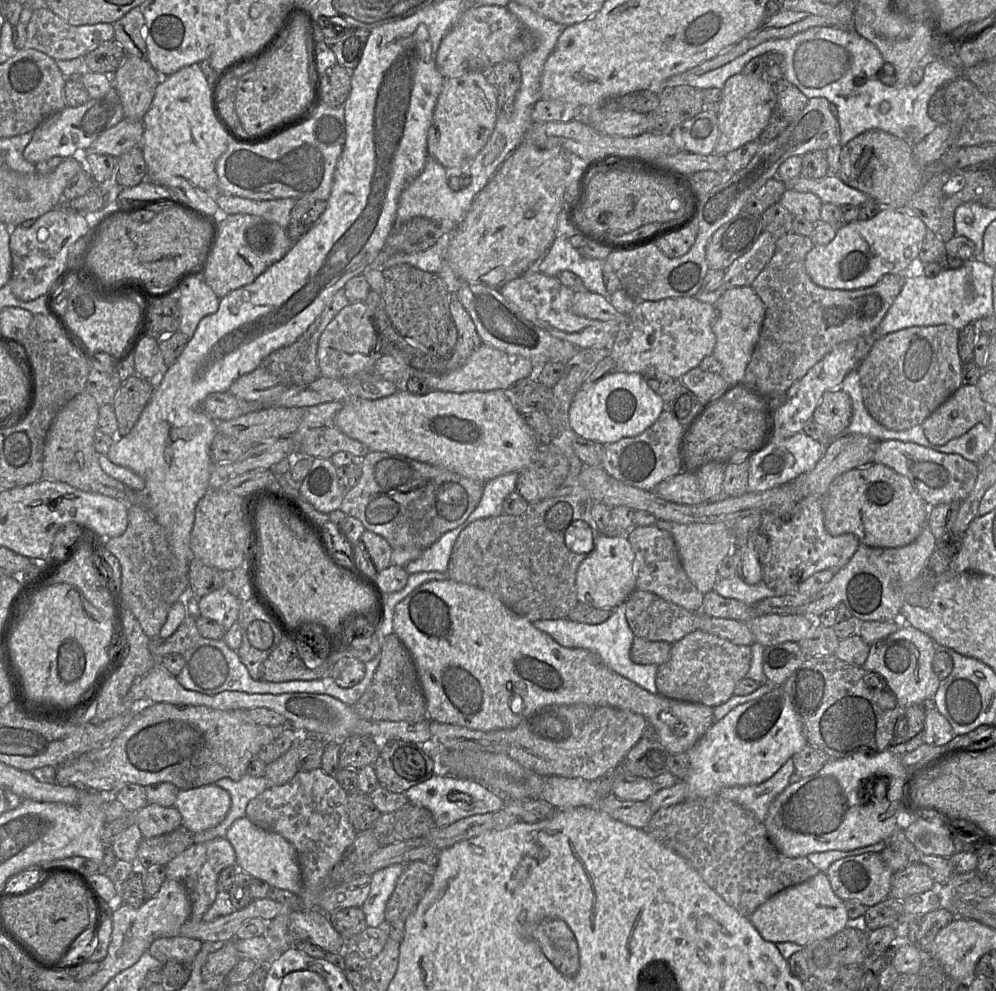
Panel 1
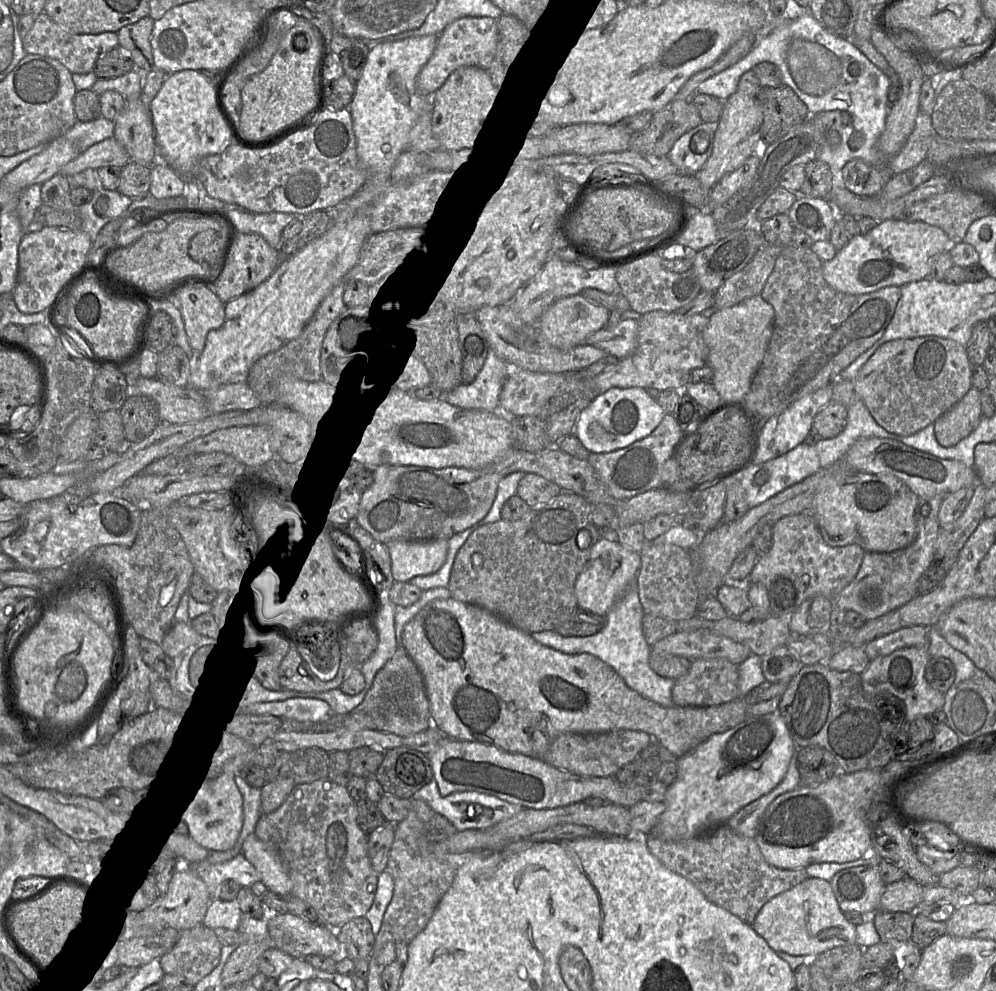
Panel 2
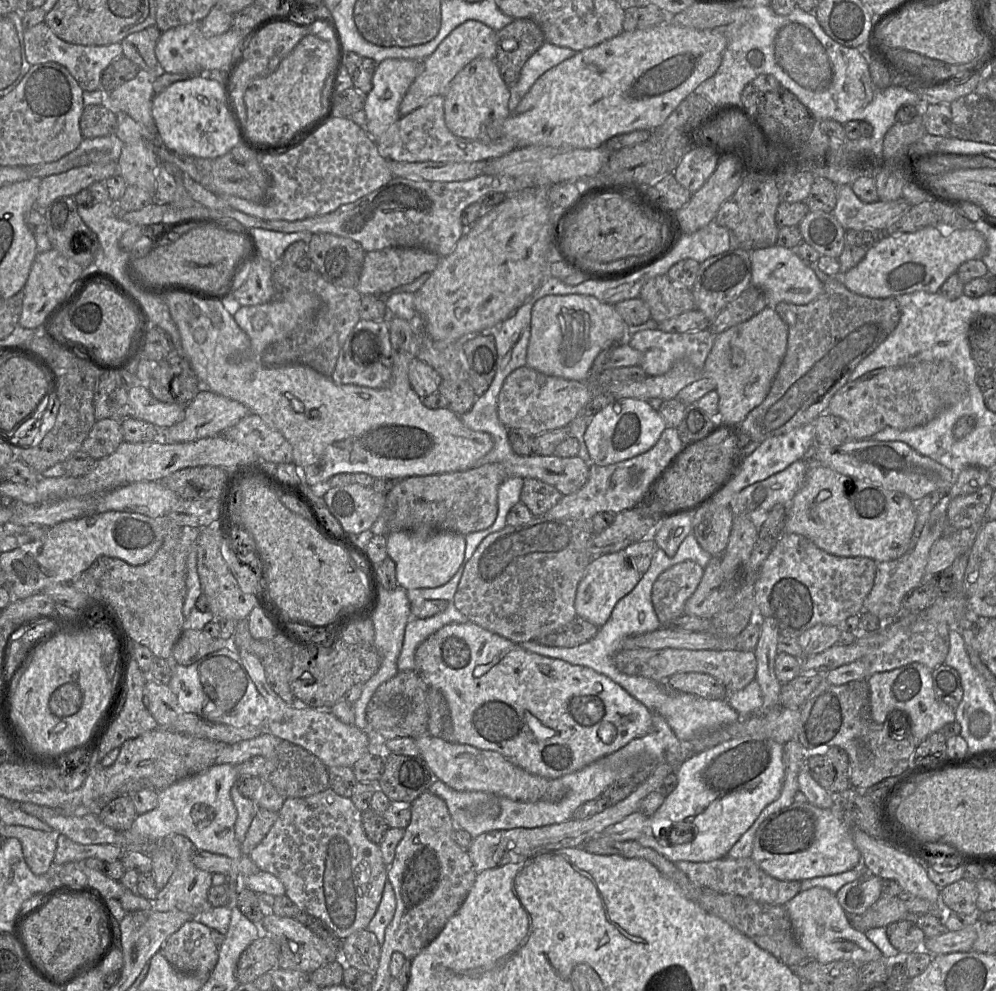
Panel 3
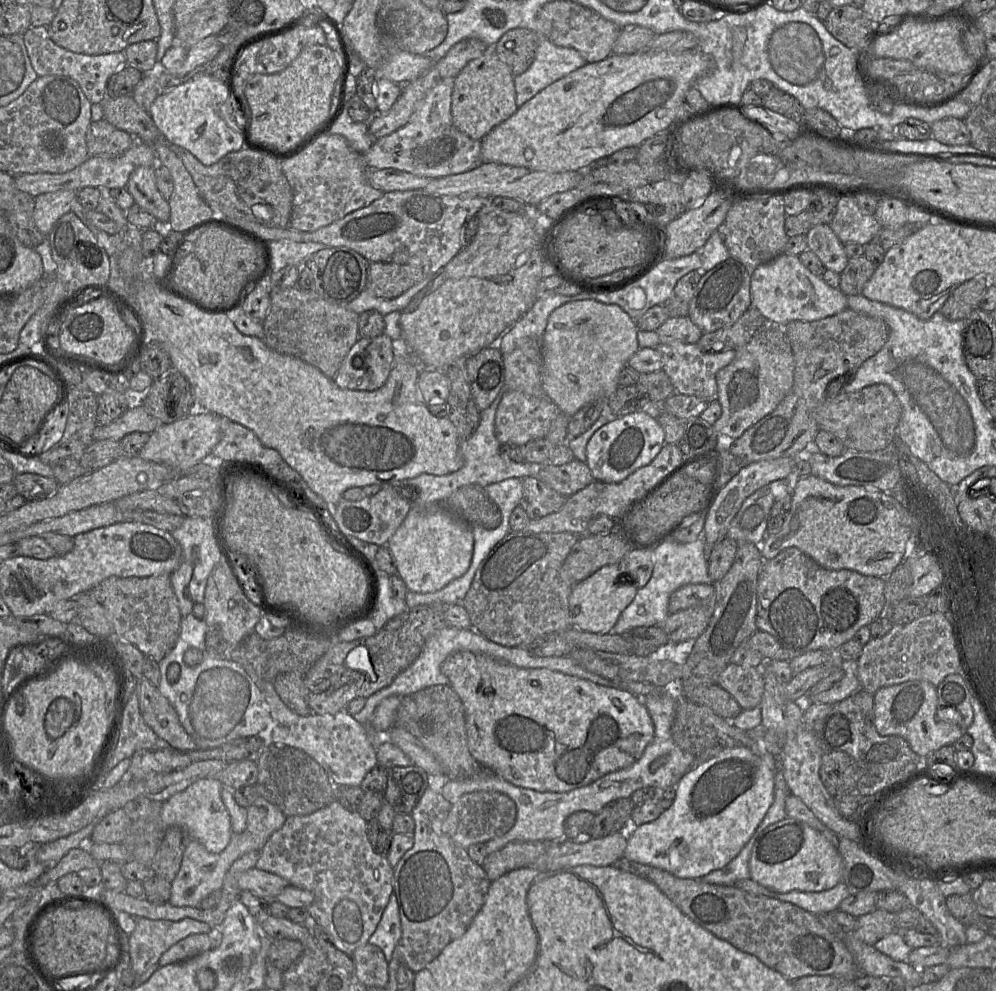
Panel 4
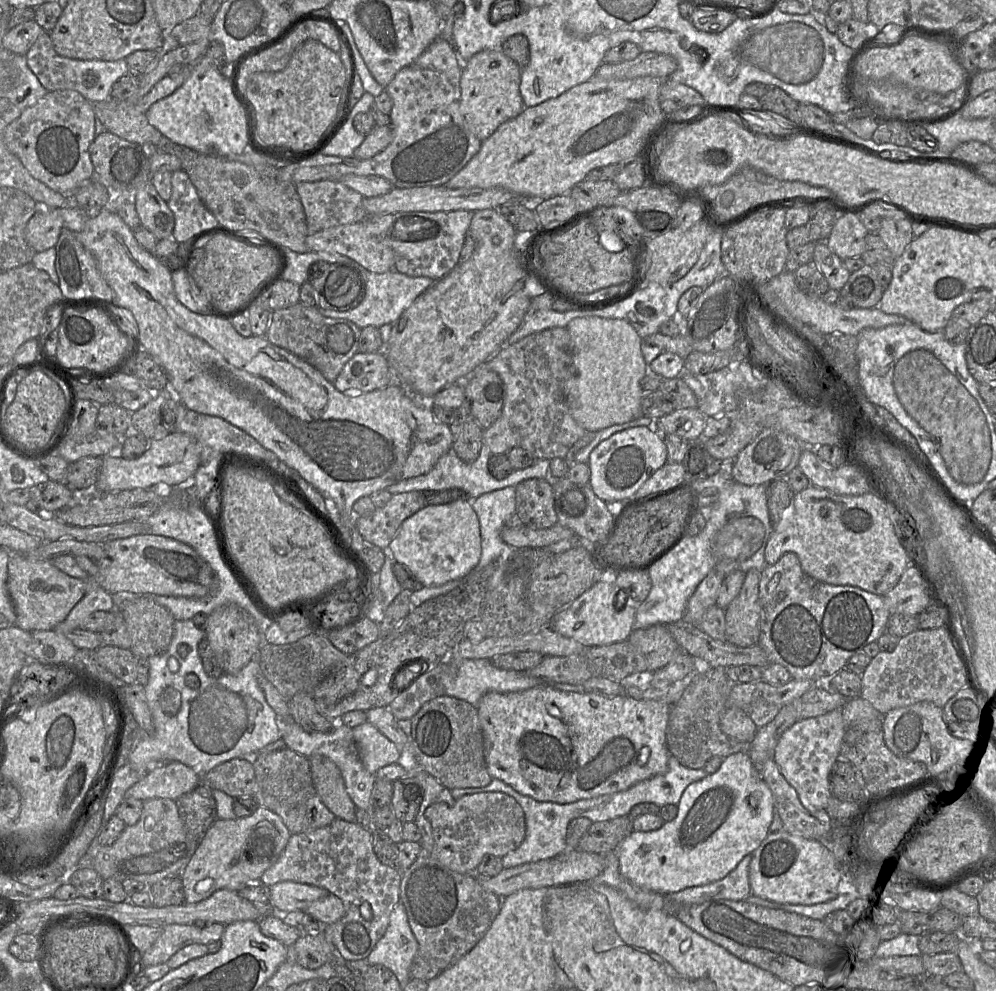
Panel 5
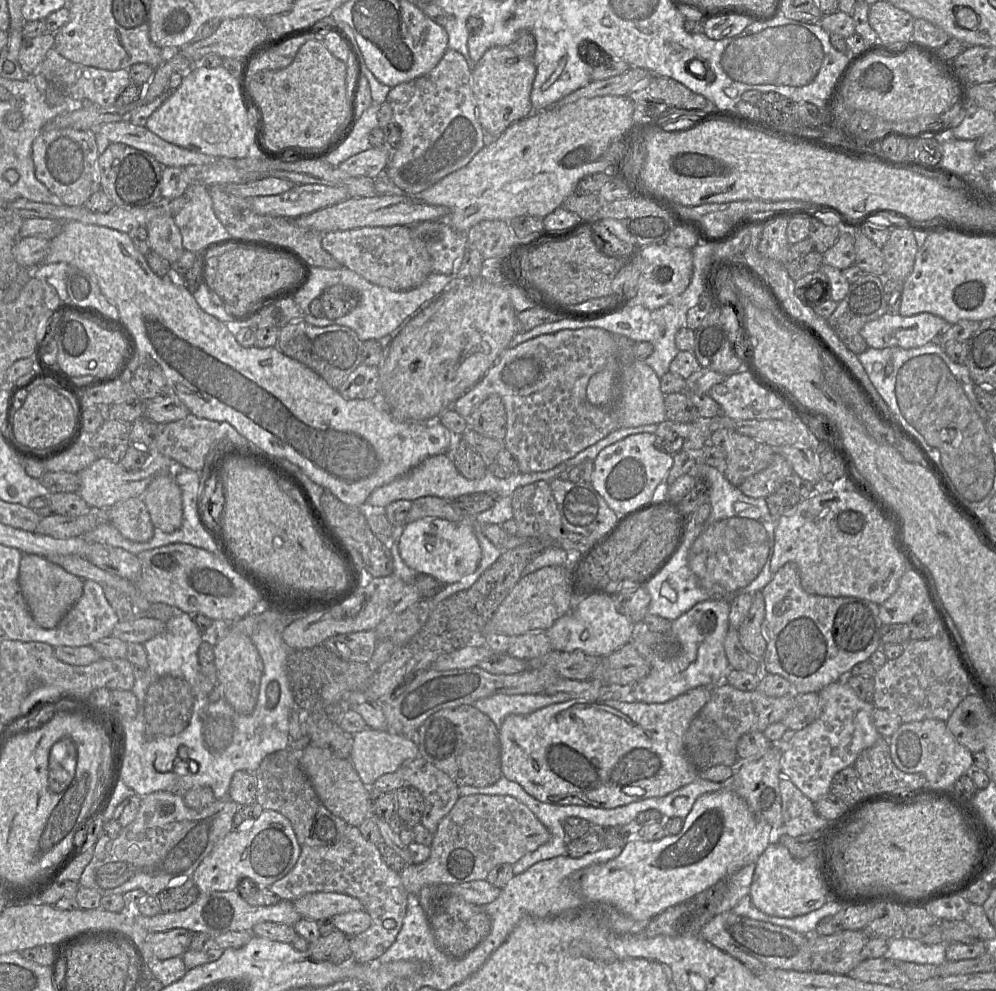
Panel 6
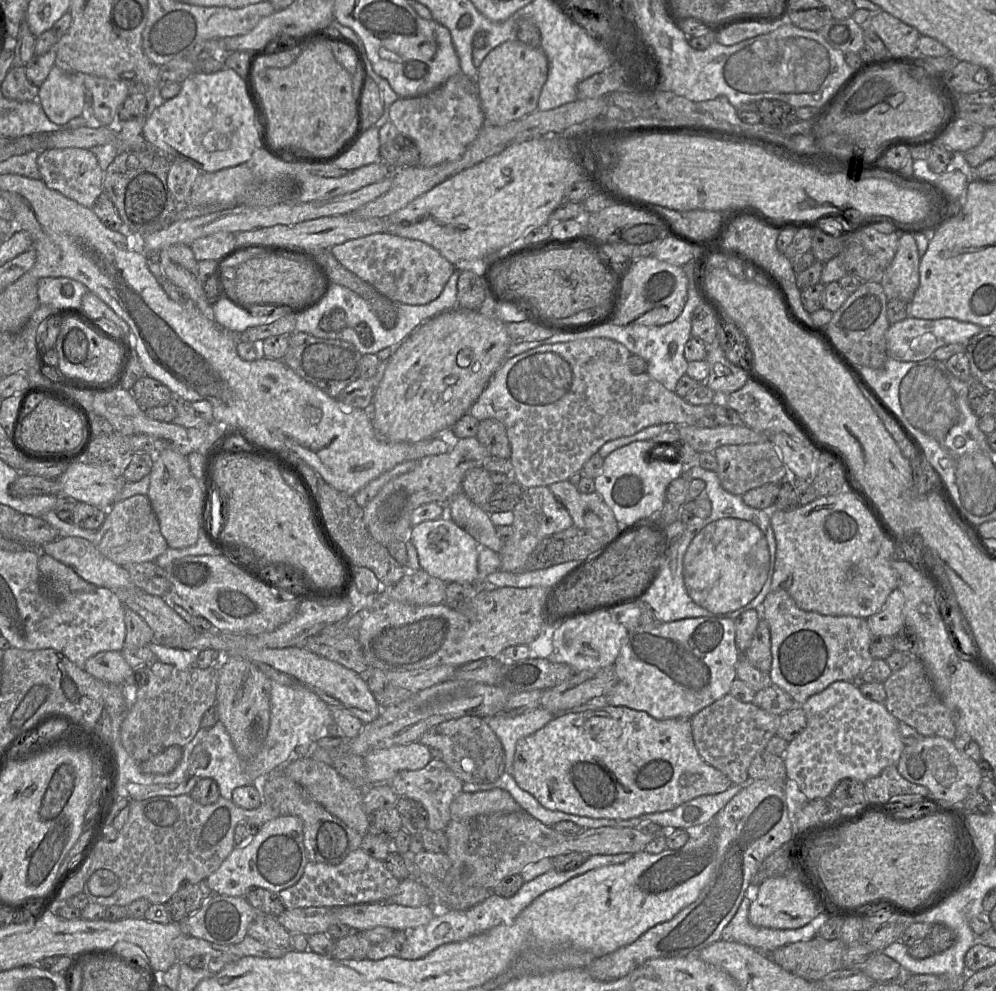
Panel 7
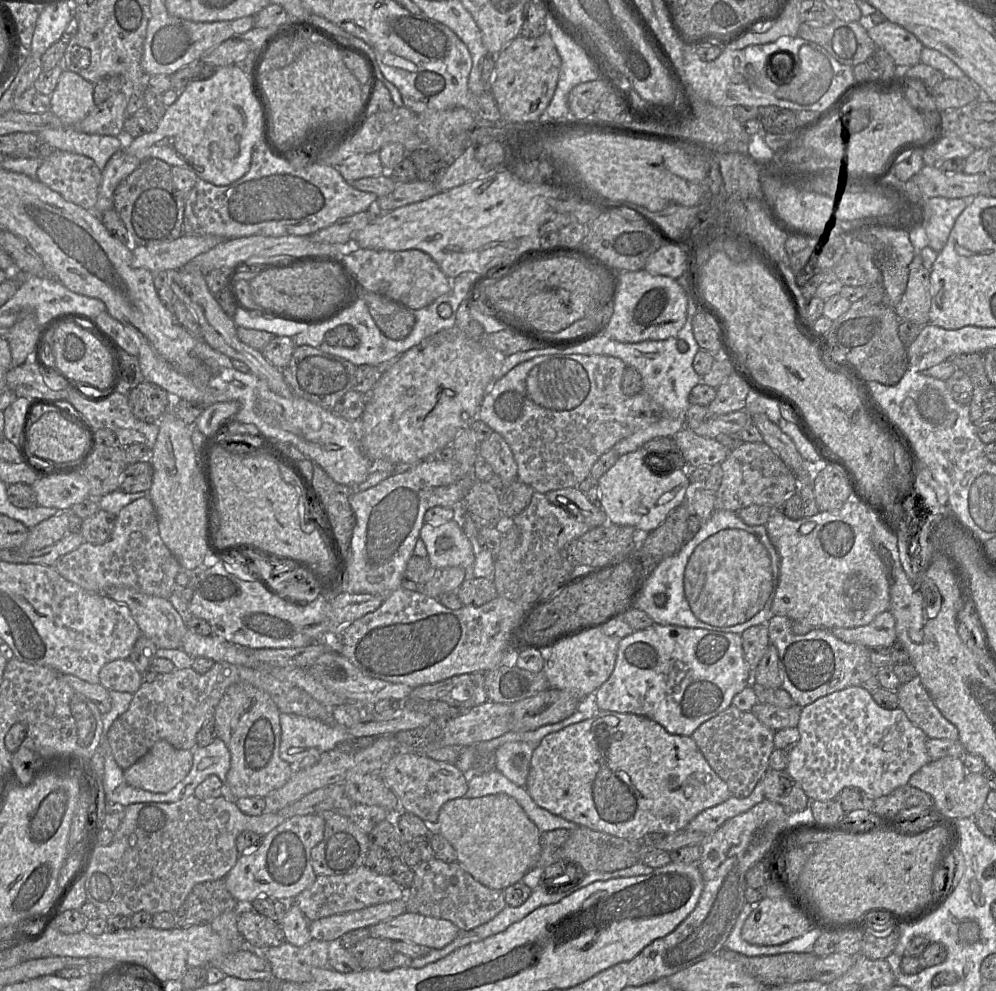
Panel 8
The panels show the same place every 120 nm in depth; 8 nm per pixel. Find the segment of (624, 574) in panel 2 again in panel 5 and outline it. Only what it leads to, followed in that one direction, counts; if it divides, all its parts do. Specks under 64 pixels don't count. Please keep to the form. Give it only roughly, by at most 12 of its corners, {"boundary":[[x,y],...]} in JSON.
{"boundary":[[597,582],[551,627],[585,647],[626,641],[638,606]]}

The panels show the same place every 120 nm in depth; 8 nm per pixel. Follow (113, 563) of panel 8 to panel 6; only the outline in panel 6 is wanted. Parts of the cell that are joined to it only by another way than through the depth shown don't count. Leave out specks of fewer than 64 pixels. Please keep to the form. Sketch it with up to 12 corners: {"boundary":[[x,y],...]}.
{"boundary":[[142,497],[109,508],[109,523],[133,542],[154,525]]}

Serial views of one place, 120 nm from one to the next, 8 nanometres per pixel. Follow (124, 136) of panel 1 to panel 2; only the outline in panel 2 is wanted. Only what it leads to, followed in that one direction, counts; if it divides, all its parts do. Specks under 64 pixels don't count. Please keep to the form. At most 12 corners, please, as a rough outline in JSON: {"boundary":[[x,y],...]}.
{"boundary":[[114,137],[65,164],[70,177],[86,169],[123,168],[130,162]]}

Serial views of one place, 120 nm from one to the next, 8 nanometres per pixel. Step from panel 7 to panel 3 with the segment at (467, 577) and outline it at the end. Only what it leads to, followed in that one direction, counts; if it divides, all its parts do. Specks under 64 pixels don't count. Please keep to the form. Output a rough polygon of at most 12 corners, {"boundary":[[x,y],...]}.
{"boundary":[[388,533],[405,591],[446,584],[466,548],[460,533]]}

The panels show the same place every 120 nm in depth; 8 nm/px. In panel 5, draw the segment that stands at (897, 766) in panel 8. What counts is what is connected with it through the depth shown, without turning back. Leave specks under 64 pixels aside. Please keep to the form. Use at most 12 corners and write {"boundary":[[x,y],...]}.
{"boundary":[[842,709],[795,722],[774,760],[809,811],[825,810]]}

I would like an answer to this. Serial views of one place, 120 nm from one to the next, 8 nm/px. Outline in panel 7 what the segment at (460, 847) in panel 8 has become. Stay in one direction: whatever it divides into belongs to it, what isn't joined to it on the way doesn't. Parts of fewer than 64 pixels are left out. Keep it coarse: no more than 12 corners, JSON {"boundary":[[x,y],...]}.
{"boundary":[[503,789],[461,792],[451,820],[523,811]]}

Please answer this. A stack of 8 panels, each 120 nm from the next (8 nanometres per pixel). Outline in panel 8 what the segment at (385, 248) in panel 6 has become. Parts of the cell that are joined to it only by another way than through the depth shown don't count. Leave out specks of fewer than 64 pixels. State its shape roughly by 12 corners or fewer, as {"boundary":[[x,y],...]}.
{"boundary":[[351,246],[363,289],[409,309],[451,288],[421,250]]}

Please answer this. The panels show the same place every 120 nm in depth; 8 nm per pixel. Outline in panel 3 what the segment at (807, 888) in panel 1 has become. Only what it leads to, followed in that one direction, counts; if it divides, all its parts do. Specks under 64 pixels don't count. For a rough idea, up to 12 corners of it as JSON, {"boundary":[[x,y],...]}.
{"boundary":[[800,891],[785,904],[792,931],[821,963],[884,958],[853,928],[835,894]]}

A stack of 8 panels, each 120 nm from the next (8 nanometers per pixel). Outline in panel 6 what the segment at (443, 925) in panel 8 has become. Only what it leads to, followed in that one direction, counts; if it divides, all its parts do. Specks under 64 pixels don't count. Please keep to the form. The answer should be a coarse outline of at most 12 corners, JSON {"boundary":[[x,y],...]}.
{"boundary":[[335,892],[308,893],[292,903],[316,921],[364,910],[357,898]]}

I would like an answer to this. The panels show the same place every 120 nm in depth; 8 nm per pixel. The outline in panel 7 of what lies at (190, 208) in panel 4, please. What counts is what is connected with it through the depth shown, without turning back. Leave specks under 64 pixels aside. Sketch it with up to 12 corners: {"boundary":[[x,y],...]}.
{"boundary":[[217,232],[190,244],[198,262],[221,263],[235,246],[235,235]]}

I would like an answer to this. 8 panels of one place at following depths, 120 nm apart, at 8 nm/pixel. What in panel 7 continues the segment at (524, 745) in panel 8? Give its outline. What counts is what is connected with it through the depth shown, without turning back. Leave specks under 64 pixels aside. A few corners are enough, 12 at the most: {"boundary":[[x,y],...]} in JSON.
{"boundary":[[538,706],[517,716],[483,718],[503,746],[511,774],[518,741],[553,713]]}

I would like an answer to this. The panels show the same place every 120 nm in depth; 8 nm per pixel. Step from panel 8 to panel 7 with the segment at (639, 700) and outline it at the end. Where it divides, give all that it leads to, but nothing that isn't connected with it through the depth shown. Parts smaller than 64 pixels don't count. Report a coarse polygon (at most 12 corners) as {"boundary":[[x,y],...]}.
{"boundary":[[735,621],[640,625],[607,705],[692,718],[730,693]]}

